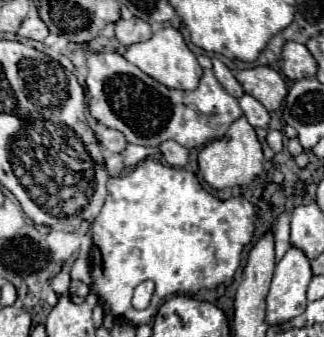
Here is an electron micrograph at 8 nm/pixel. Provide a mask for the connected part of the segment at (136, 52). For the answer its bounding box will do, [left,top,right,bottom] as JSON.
[124,27,202,91]

